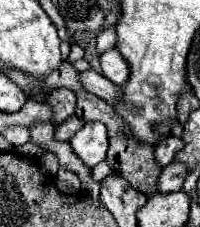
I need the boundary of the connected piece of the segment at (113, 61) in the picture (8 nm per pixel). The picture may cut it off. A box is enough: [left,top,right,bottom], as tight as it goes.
[101,48,131,86]

